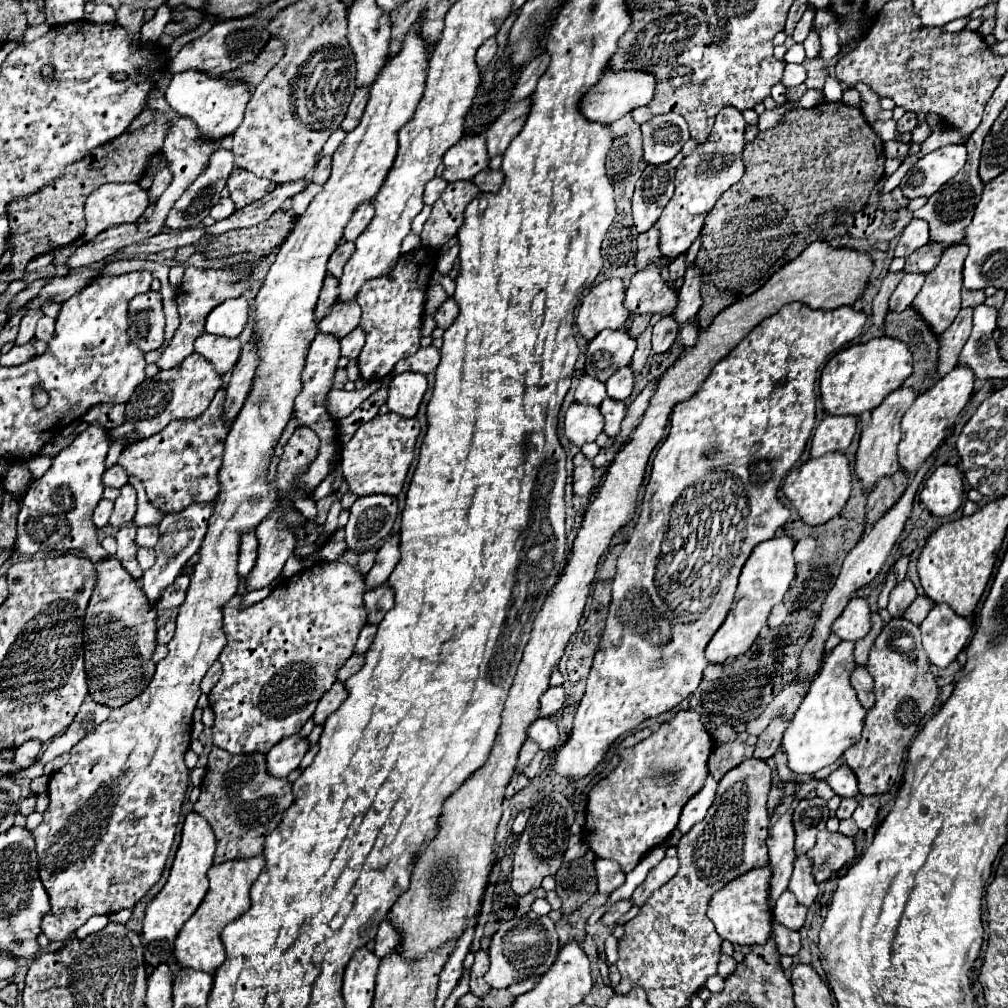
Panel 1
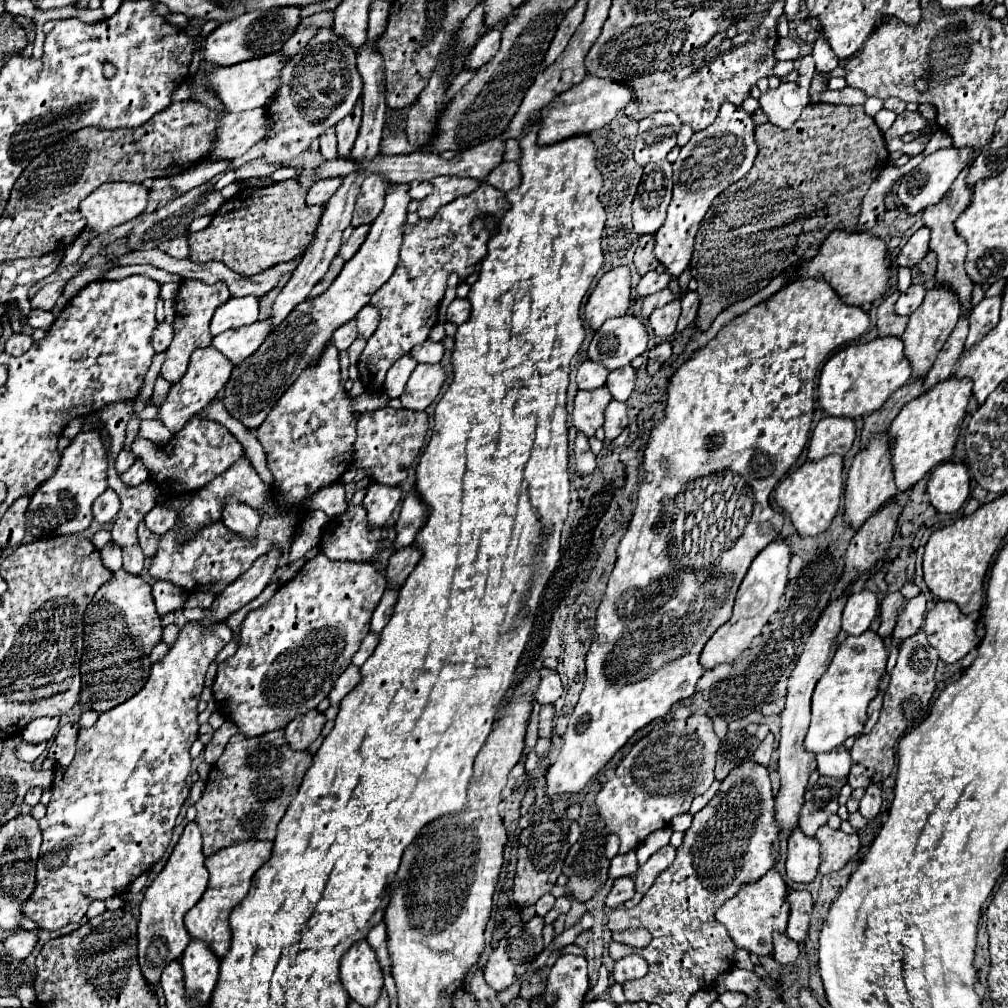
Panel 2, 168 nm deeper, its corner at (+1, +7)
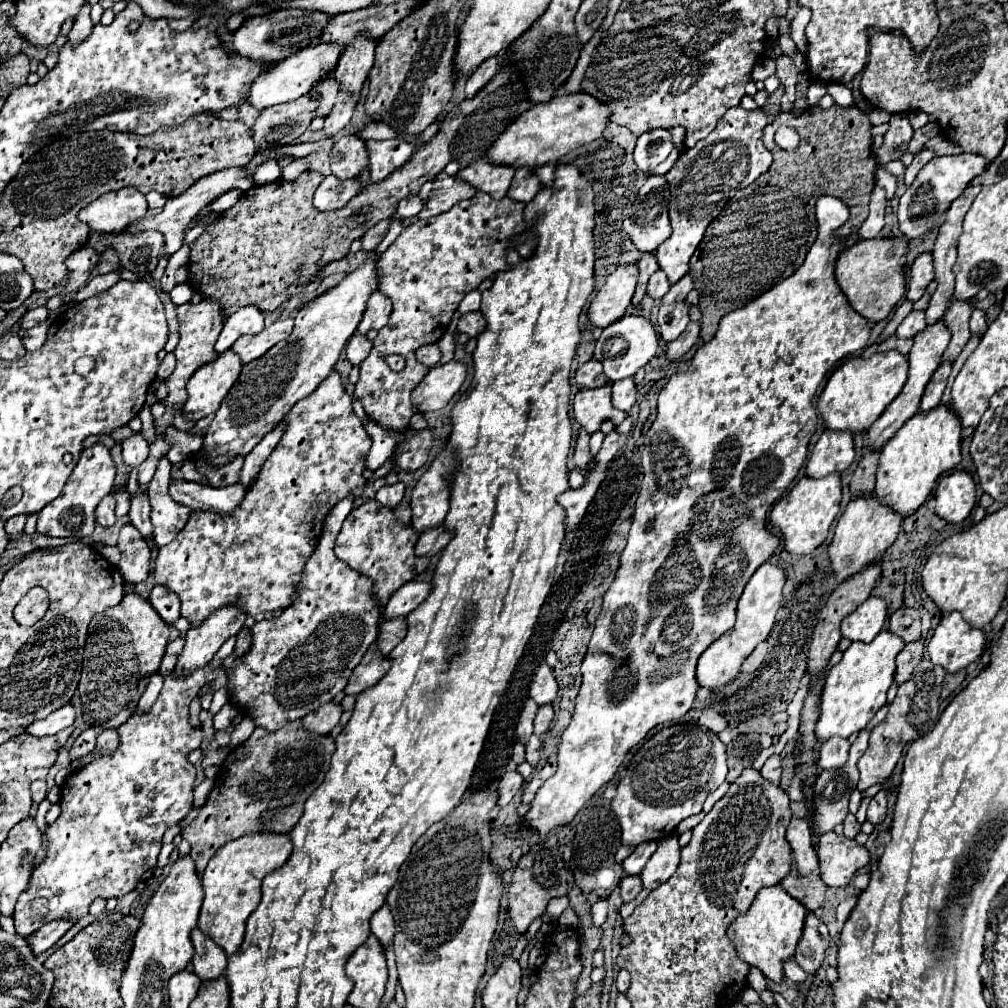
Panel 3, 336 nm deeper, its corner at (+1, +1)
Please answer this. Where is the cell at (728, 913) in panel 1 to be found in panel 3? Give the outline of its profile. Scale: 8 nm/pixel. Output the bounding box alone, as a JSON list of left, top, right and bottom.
[728,885,806,983]

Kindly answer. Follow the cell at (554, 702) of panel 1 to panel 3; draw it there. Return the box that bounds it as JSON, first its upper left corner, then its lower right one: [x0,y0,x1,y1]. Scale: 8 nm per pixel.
[530,663,558,707]

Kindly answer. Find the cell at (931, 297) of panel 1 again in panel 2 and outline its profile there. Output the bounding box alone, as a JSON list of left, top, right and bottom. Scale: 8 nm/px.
[900,287,962,381]

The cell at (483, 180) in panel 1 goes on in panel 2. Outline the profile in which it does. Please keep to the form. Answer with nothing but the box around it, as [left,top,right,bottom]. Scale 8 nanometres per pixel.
[486,161,522,193]

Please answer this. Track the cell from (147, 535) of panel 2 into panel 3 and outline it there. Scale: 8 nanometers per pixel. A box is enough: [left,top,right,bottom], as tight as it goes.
[128,495,152,545]

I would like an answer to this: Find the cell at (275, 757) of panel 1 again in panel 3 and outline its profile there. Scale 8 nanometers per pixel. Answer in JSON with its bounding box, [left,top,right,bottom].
[302,703,342,735]

